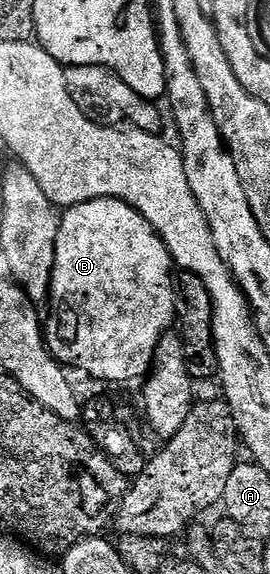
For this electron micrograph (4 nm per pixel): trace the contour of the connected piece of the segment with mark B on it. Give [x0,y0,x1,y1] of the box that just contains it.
[45,199,176,383]

